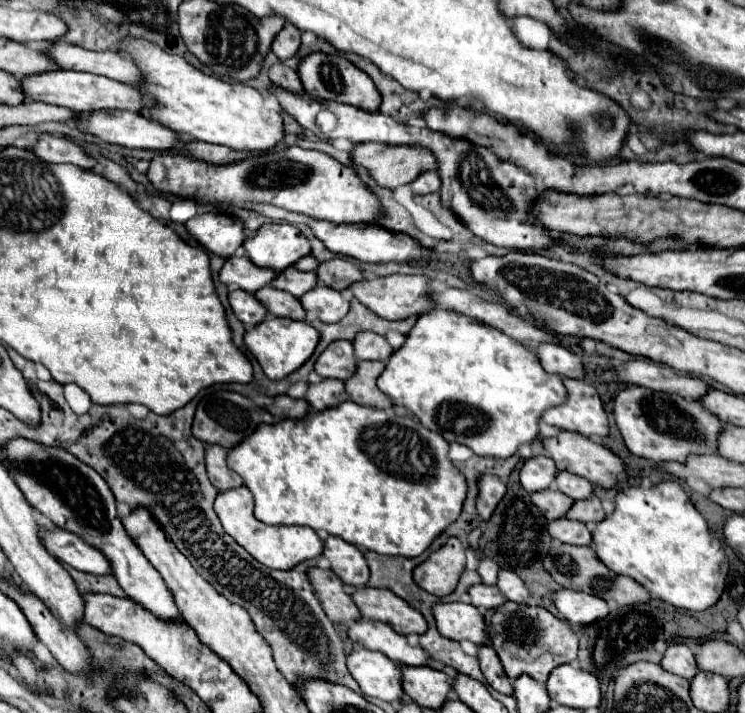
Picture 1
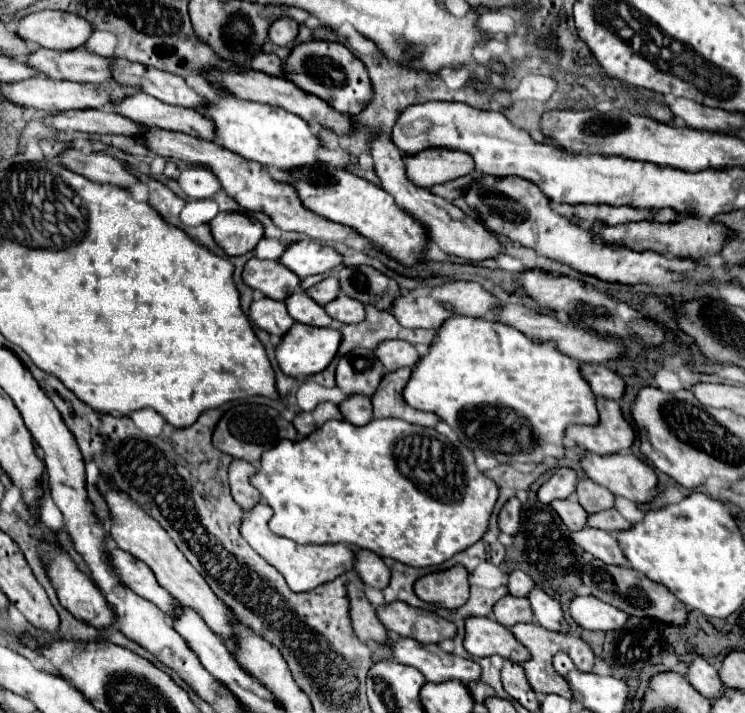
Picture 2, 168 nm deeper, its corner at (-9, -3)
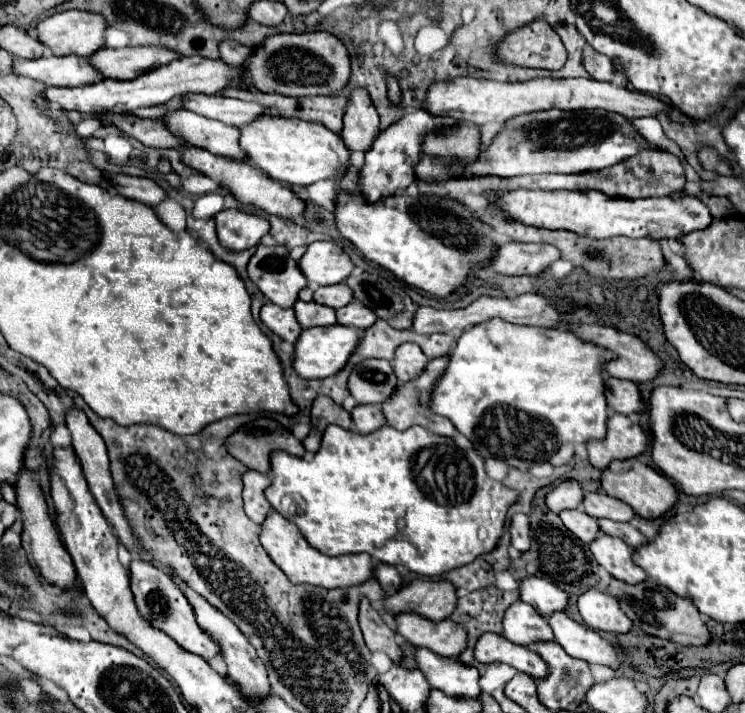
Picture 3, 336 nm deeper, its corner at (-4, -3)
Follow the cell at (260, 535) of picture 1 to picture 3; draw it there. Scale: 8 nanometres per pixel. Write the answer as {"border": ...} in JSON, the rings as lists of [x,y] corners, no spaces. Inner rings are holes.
{"border":[[[271,512],[271,516],[267,516],[265,524],[261,526],[261,544],[269,552],[271,560],[283,568],[289,580],[293,580],[293,584],[313,584],[313,586],[323,586],[323,588],[349,588],[349,586],[359,586],[371,580],[375,572],[375,562],[371,556],[357,554],[357,556],[331,558],[311,548],[311,544],[303,538],[303,534],[279,512]]]}

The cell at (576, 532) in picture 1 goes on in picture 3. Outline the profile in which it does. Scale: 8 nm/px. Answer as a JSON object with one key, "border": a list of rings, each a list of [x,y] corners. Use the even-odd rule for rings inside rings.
{"border":[[[601,534],[589,544],[589,548],[597,564],[603,566],[613,578],[625,584],[641,584],[647,580],[647,574],[633,562],[635,548],[627,546],[623,540]]]}

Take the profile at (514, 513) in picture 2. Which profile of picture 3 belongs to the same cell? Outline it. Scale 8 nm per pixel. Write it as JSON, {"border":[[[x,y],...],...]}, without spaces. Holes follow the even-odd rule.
{"border":[[[515,514],[511,520],[511,544],[519,552],[527,552],[531,546],[531,536],[529,536],[529,518],[525,514]]]}

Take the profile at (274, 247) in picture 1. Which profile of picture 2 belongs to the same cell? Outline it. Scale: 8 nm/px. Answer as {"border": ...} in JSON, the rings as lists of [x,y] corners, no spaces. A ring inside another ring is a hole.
{"border":[[[300,240],[290,244],[278,262],[290,268],[296,276],[306,278],[310,274],[326,274],[330,268],[342,264],[342,258],[330,244],[316,240]]]}

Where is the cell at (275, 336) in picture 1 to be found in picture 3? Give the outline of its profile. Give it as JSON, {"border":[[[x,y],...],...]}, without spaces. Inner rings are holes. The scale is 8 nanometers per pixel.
{"border":[[[323,326],[323,328],[307,328],[301,332],[297,344],[295,344],[295,360],[293,368],[297,370],[299,376],[311,380],[311,378],[327,378],[337,374],[339,370],[345,368],[347,360],[355,352],[361,340],[361,330],[351,328],[351,326]]]}

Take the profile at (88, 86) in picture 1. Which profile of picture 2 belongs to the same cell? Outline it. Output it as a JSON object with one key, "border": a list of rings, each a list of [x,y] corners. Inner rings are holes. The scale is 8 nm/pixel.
{"border":[[[136,92],[122,98],[120,102],[114,102],[112,110],[146,128],[166,128],[196,138],[214,140],[214,124],[210,124],[202,112],[160,102],[158,98],[144,92]]]}

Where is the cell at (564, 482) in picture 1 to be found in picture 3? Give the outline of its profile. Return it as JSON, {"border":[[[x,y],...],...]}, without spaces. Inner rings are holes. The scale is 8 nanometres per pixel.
{"border":[[[587,492],[583,510],[593,518],[609,518],[615,522],[629,522],[635,516],[635,512],[625,502],[601,492]]]}

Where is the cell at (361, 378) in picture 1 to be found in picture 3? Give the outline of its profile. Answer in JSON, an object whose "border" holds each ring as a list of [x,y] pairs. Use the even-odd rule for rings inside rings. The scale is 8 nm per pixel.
{"border":[[[439,356],[439,358],[433,358],[429,360],[429,366],[427,370],[417,378],[417,380],[411,380],[409,384],[401,384],[397,388],[397,392],[393,394],[393,398],[389,398],[381,410],[385,412],[385,418],[389,422],[389,426],[393,426],[395,430],[407,430],[411,426],[423,426],[427,428],[429,432],[433,434],[439,434],[439,436],[449,436],[453,438],[457,434],[455,426],[451,424],[451,420],[445,420],[443,416],[437,416],[431,412],[431,394],[433,394],[433,388],[435,388],[435,382],[445,374],[447,370],[447,364],[449,364],[449,356]]]}

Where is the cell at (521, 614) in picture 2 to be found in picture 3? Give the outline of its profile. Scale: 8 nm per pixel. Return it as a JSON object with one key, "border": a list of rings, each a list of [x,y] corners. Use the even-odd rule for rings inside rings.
{"border":[[[519,600],[513,608],[509,608],[509,612],[505,612],[503,636],[513,644],[531,646],[535,642],[553,640],[553,630],[541,614],[535,614],[531,604]]]}

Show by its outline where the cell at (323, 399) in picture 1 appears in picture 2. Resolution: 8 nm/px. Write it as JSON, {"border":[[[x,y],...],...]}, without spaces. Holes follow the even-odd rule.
{"border":[[[352,394],[348,396],[346,400],[342,400],[338,404],[340,412],[342,412],[342,418],[348,420],[350,424],[356,424],[356,426],[362,426],[366,424],[370,418],[372,418],[372,412],[370,412],[370,398],[368,396],[358,396],[358,394]]]}

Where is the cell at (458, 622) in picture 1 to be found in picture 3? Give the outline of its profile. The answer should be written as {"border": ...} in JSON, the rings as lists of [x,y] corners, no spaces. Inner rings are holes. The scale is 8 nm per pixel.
{"border":[[[501,634],[481,636],[481,640],[475,646],[475,658],[483,664],[491,664],[491,662],[509,664],[519,672],[533,676],[535,680],[549,676],[549,666],[537,652],[533,652],[531,648],[513,644]]]}

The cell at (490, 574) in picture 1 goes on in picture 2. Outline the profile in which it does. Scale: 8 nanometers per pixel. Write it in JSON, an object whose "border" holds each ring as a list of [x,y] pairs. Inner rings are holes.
{"border":[[[514,570],[510,572],[506,586],[512,596],[528,596],[530,588],[534,586],[534,580],[530,582],[530,576],[526,576],[522,570]]]}

